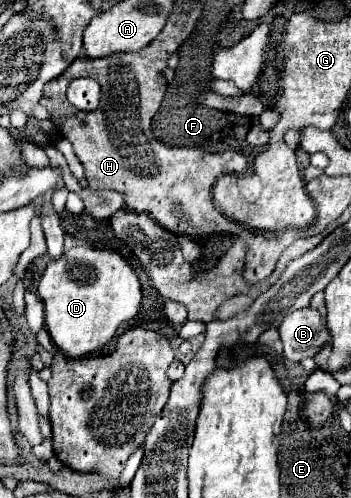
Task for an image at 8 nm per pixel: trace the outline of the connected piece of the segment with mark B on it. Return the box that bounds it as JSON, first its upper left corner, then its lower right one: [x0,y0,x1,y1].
[278,307,330,361]

